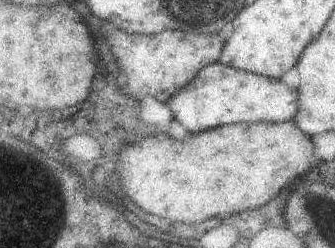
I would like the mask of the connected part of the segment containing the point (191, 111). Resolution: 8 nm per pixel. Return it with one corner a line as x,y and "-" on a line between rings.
215,62
203,68
199,75
169,101
174,114
184,127
195,134
229,124
253,122
284,122
299,113
298,88
289,87
279,78
270,78
244,69

